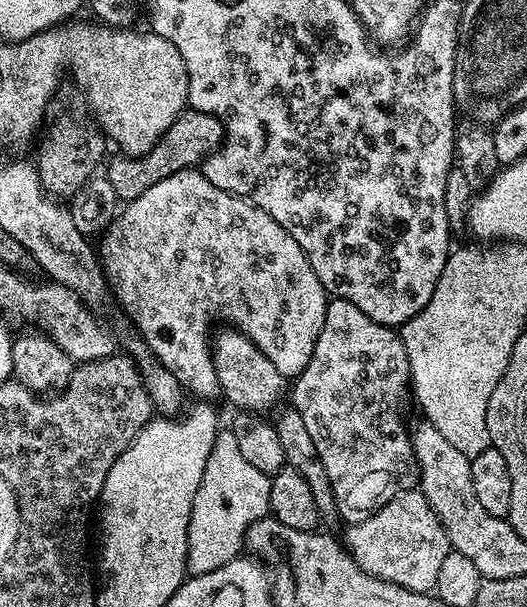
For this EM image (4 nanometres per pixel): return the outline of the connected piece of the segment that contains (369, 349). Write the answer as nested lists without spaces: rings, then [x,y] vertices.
[[[330,299],[311,362],[307,362],[301,375],[292,381],[291,404],[299,410],[299,418],[303,418],[315,442],[315,450],[319,450],[323,470],[327,470],[335,494],[336,515],[342,516],[346,525],[352,526],[371,518],[371,514],[387,506],[387,502],[418,483],[413,438],[401,417],[401,403],[405,394],[407,398],[410,388],[409,359],[400,335],[390,325],[367,318],[359,306],[346,300]]]

